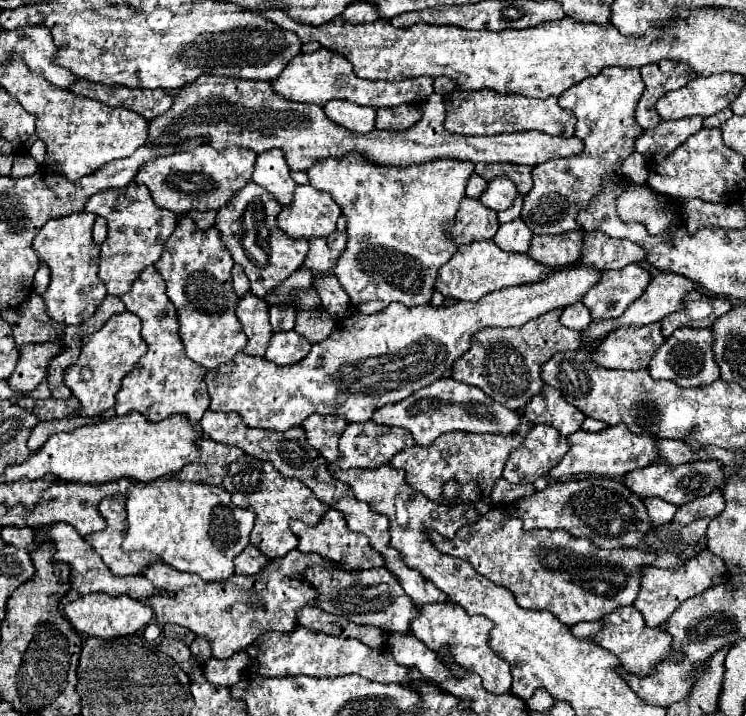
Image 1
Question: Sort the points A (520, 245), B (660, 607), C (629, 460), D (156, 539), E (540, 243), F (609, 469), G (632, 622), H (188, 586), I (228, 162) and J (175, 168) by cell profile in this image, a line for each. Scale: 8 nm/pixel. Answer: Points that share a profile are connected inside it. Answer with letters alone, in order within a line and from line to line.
A
B
C F
D
E
G
H
I J

